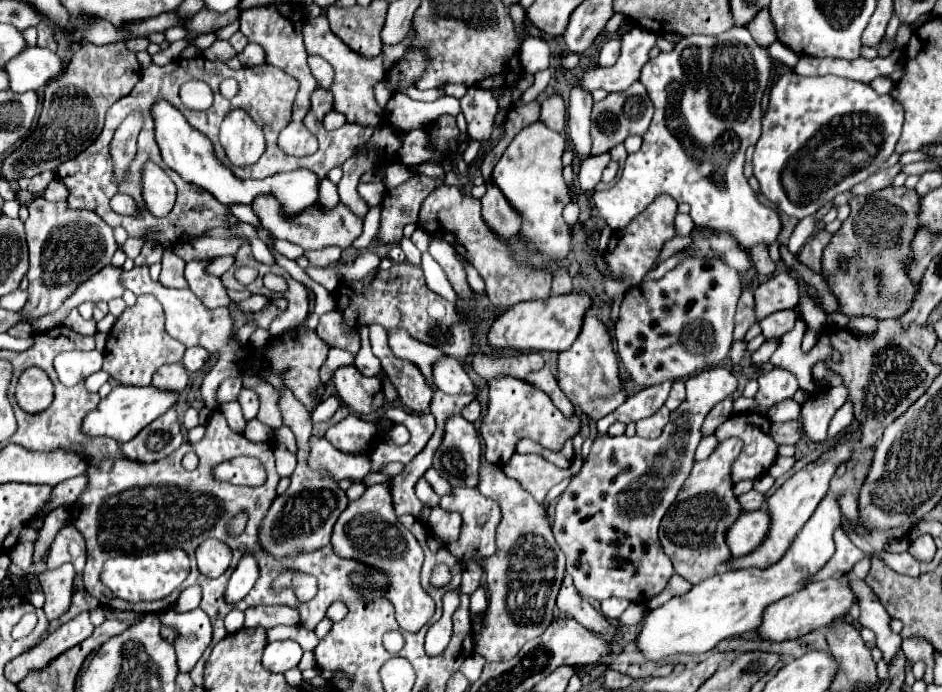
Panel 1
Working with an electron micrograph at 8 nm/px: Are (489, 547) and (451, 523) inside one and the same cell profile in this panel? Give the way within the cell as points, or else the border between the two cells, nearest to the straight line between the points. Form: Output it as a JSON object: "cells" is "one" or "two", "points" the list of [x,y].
{"cells":"two","points":[[439,506],[446,511],[457,512],[463,519],[460,538],[456,542],[446,544]]}

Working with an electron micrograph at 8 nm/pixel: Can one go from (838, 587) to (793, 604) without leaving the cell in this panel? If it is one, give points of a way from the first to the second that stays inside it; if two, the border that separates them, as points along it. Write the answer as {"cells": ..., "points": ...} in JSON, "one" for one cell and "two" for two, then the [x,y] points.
{"cells":"one","points":[[804,608]]}

